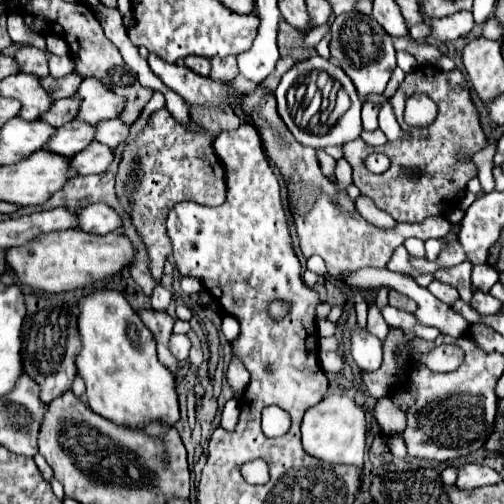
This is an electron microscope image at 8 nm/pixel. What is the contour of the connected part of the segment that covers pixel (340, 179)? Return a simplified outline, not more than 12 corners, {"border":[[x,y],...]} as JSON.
{"border":[[344,158],[336,160],[330,180],[346,194],[352,180],[352,166]]}

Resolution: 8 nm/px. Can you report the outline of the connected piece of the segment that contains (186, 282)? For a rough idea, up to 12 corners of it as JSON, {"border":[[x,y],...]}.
{"border":[[182,276],[180,287],[190,295],[201,291],[203,285],[197,278]]}

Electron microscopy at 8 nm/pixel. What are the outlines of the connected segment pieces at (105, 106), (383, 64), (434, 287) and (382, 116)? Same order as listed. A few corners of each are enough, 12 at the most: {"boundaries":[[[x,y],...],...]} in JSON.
{"boundaries":[[[84,78],[74,98],[76,120],[116,118],[124,98],[96,78]],[[372,16],[334,18],[332,58],[358,94],[382,94],[396,50]],[[438,282],[428,290],[449,306],[459,298],[456,288]],[[390,100],[380,102],[378,124],[388,140],[404,136]]]}

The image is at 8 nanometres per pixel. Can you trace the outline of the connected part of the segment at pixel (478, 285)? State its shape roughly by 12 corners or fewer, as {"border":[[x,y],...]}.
{"border":[[486,264],[472,268],[472,286],[490,292],[498,272]]}

